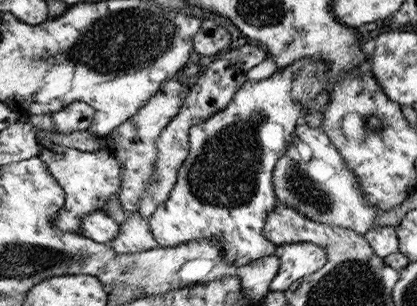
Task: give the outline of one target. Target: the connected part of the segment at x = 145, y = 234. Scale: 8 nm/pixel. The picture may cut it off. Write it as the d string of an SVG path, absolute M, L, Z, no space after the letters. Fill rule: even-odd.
M137 211L130 213L121 225L121 233L109 243L116 253L136 253L160 247L149 222L139 215Z

